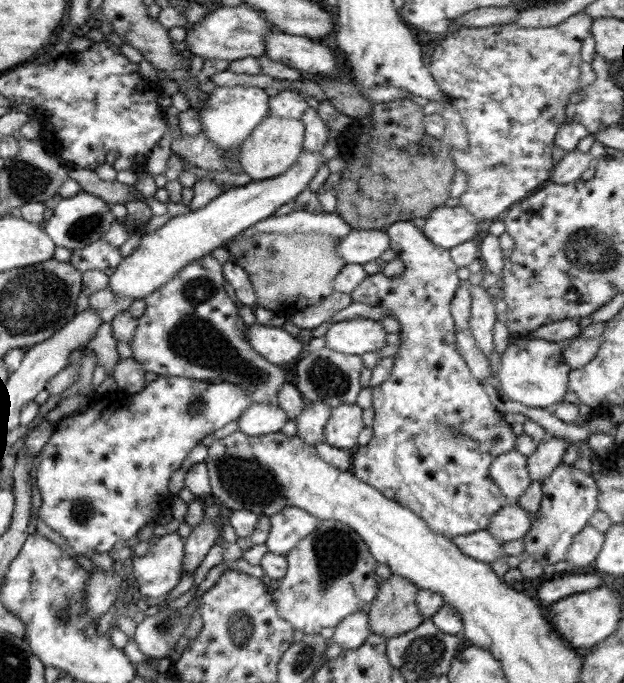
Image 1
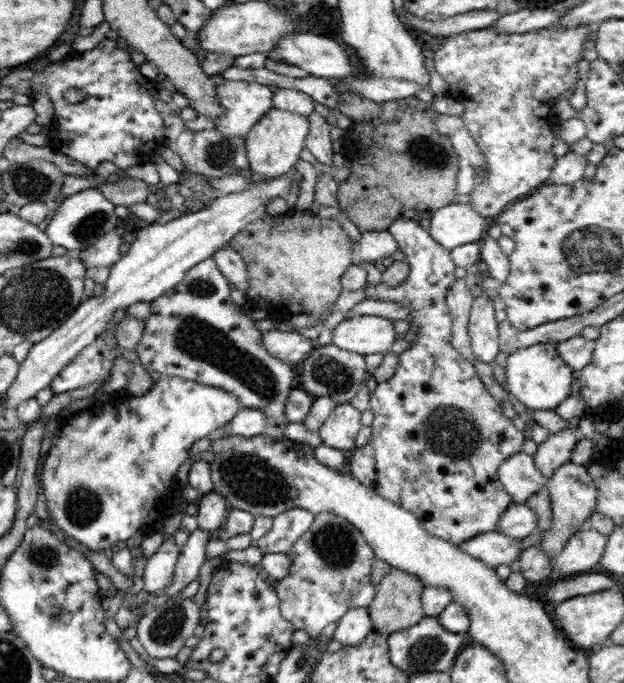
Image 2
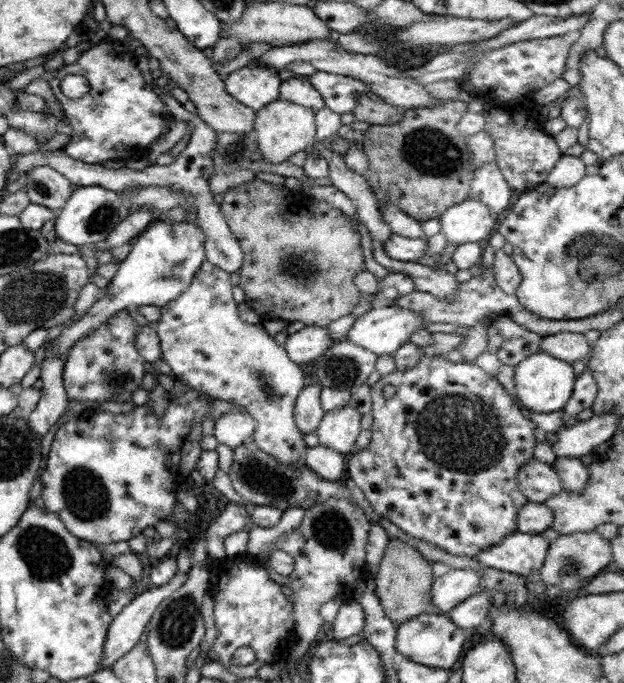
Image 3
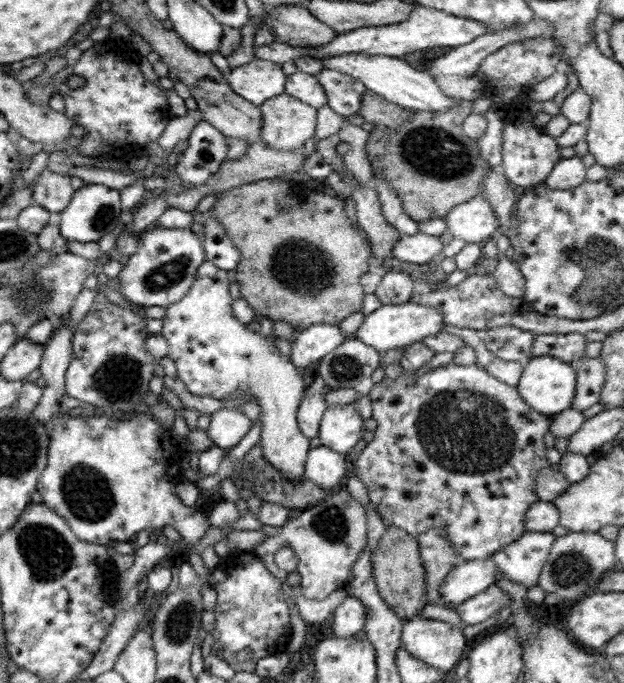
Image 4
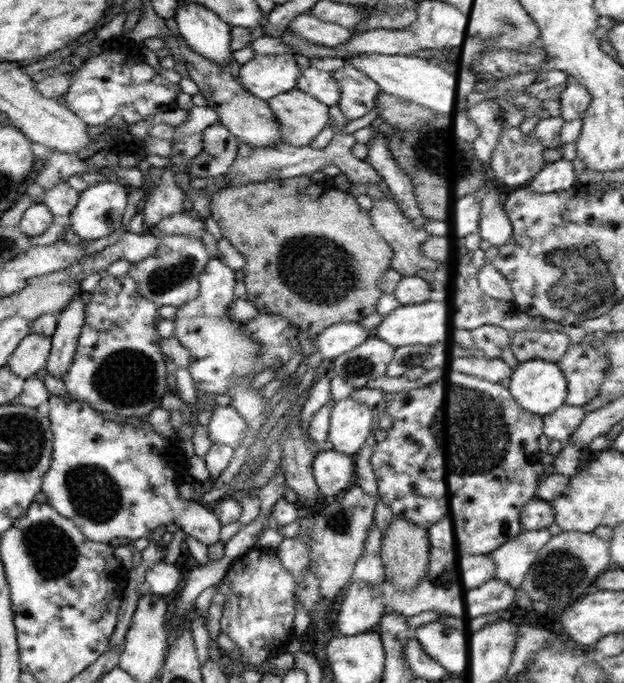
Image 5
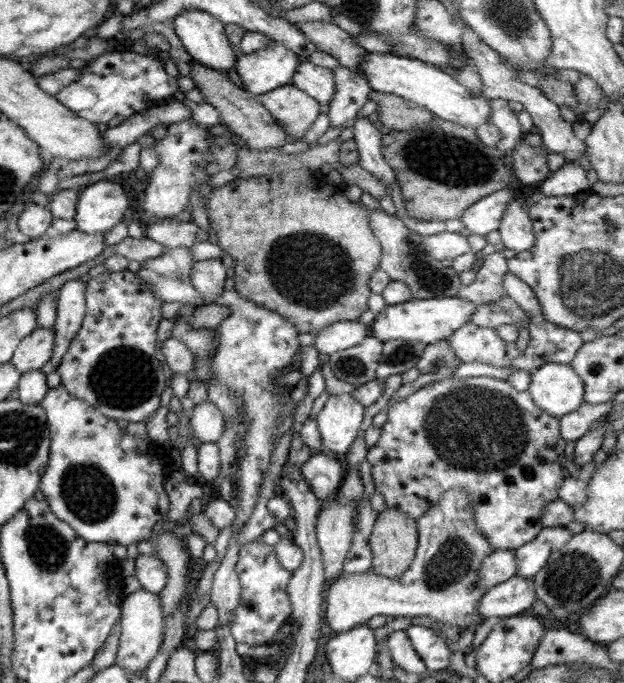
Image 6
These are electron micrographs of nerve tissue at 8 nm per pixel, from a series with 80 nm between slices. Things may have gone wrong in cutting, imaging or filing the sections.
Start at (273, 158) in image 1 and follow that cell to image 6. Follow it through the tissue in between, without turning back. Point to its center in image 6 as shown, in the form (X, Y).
(294, 111)

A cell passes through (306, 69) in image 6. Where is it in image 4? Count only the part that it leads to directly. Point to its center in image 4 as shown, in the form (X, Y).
(304, 87)

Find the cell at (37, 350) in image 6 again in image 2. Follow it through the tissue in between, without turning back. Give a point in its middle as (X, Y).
(0, 374)

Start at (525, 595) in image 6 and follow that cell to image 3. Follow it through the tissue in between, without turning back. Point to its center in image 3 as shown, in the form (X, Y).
(470, 613)

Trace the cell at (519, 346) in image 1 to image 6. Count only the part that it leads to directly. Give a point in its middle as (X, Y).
(554, 388)

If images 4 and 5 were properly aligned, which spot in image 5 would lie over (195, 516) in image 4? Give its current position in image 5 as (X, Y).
(201, 516)

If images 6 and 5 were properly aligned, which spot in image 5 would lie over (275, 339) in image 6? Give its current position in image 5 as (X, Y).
(285, 339)

